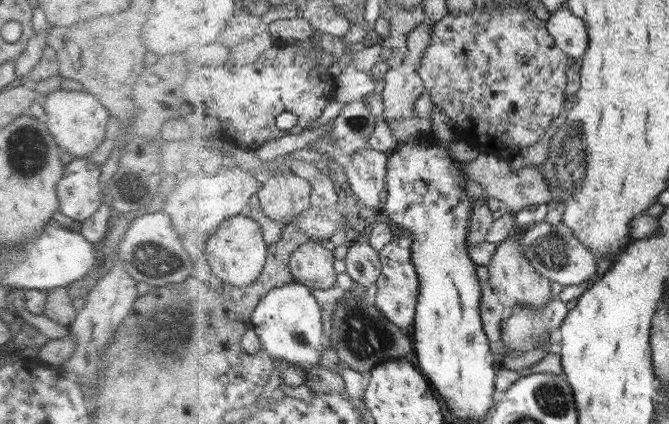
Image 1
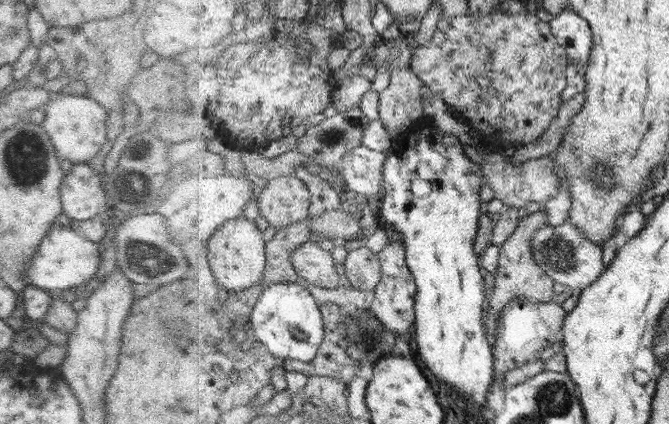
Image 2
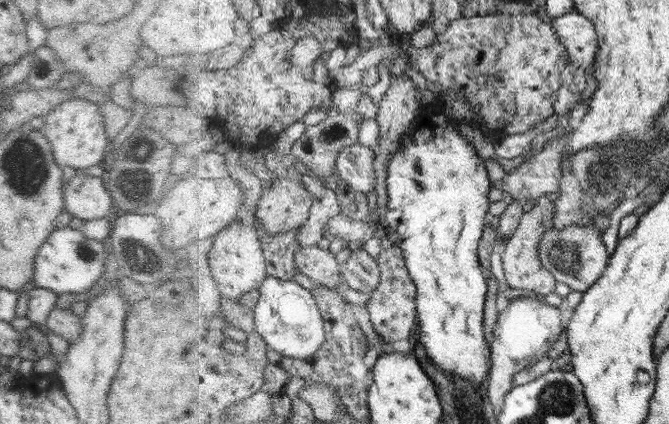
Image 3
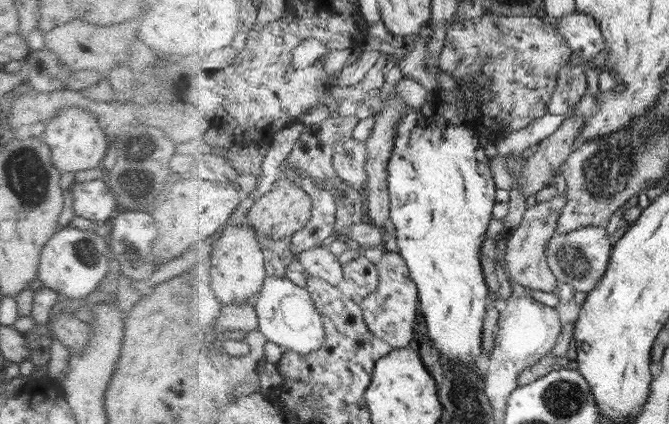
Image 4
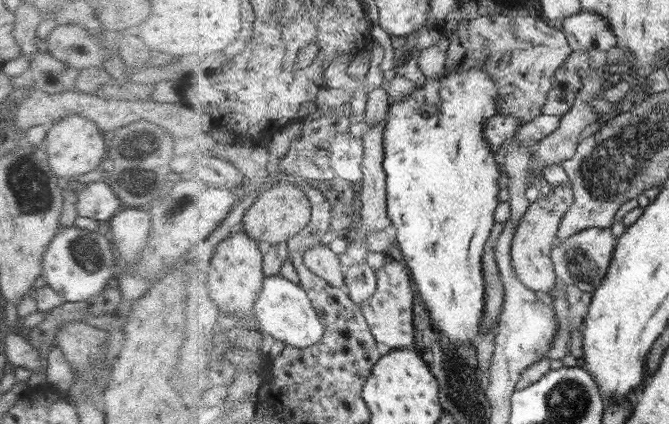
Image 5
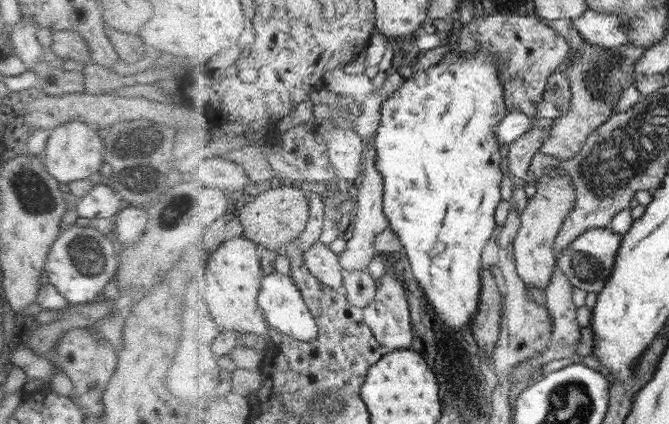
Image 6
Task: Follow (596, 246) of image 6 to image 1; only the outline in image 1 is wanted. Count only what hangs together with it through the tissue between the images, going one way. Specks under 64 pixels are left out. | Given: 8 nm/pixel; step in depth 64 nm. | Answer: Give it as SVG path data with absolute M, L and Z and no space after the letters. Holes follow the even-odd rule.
M540 222L530 226L522 236L521 249L530 264L552 283L558 282L563 287L576 286L582 282L594 278L598 266L596 265L597 255L584 243L576 238L568 226L564 224L554 225L552 223Z

